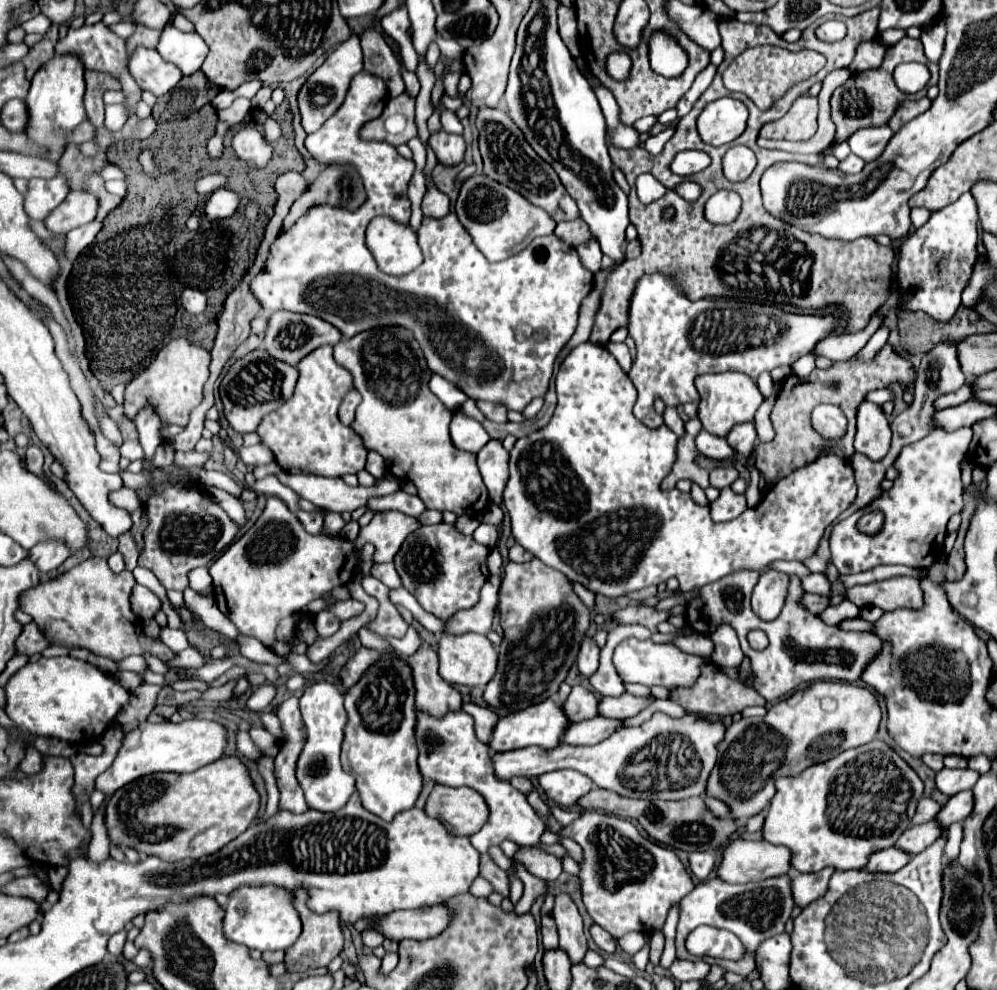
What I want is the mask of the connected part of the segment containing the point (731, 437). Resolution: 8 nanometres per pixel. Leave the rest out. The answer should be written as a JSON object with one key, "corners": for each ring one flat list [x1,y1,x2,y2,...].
{"corners":[[742,422,742,424,736,424,734,430,728,432,726,440,728,444,742,456,748,456,754,446,756,446,756,428,754,428,754,422]]}

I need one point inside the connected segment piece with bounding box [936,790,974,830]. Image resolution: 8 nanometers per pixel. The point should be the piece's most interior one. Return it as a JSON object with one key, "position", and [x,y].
{"position":[958,807]}

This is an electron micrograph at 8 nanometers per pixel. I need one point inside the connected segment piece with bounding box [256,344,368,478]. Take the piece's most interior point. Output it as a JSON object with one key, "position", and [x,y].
{"position":[304,435]}

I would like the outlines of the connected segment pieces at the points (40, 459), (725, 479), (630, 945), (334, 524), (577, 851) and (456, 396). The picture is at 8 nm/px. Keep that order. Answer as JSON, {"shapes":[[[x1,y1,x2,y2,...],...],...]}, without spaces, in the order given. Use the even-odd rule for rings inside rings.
{"shapes":[[[28,446,24,463,29,471,49,485,49,482,45,479,46,474,43,471,44,455,39,446]],[[726,466,726,468,714,468,714,470,710,470,710,486,718,488,718,490,730,486,736,478,738,478,738,470,736,470,734,466]],[[628,932,620,940,620,946,628,954,636,954,644,946,644,934,642,932]],[[328,512,328,518,324,520,324,526,326,526,328,534,338,536,338,534,340,534,340,530,344,528,344,520,342,520,342,516,340,516,340,514,336,514,336,512]],[[564,838,564,840,560,840,560,844,568,850,568,854,580,864,580,862,584,862,584,854,582,854,582,848,574,842,574,840,570,840,570,838]],[[432,376,430,380,430,390,440,398,440,402,448,408,448,410,458,410,468,398,466,394,462,394,462,390,458,390,452,382,446,382,446,378,442,376]]]}

